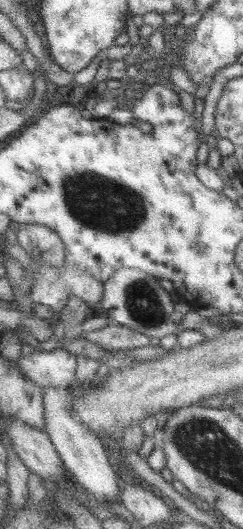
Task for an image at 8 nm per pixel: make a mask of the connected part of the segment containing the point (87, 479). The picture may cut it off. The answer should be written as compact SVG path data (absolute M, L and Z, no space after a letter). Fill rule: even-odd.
M44 387L45 389L45 419L47 432L56 446L65 468L71 479L78 481L86 490L98 497L102 505L108 502L118 502L122 491L120 490L120 477L116 467L110 461L108 449L102 444L105 440L92 434L72 411L71 399L73 392L64 387Z

